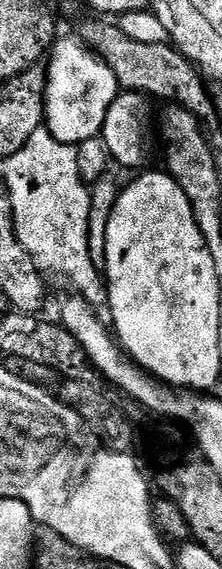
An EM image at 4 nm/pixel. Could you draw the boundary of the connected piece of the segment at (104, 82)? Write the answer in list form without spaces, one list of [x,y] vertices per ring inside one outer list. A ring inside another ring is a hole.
[[[76,36],[57,37],[47,59],[46,69],[48,91],[44,97],[44,116],[47,130],[58,140],[73,144],[88,142],[95,134],[97,137],[104,129],[110,104],[122,90],[116,74]]]

